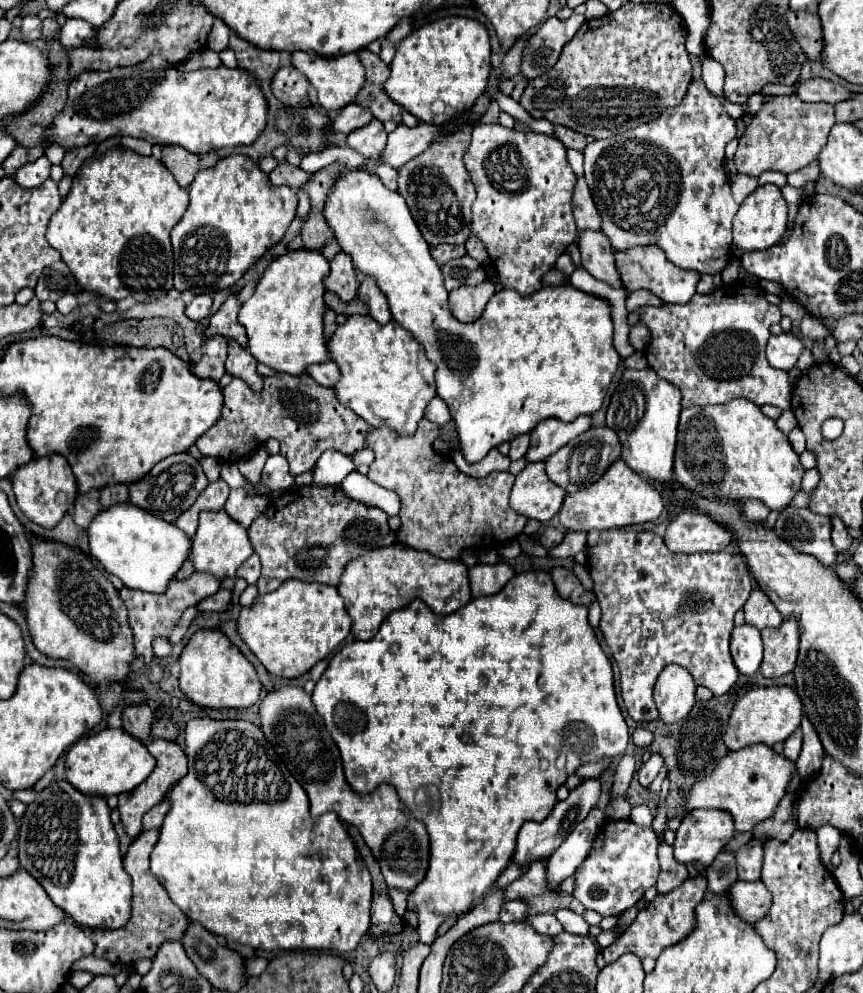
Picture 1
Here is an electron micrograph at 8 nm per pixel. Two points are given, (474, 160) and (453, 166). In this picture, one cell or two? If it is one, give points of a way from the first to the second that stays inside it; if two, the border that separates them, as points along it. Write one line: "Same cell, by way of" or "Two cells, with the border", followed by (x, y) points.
Two cells, with the border (469, 238), (471, 209), (476, 197), (476, 191), (471, 181), (471, 176), (465, 167), (464, 158), (471, 142), (474, 123)

